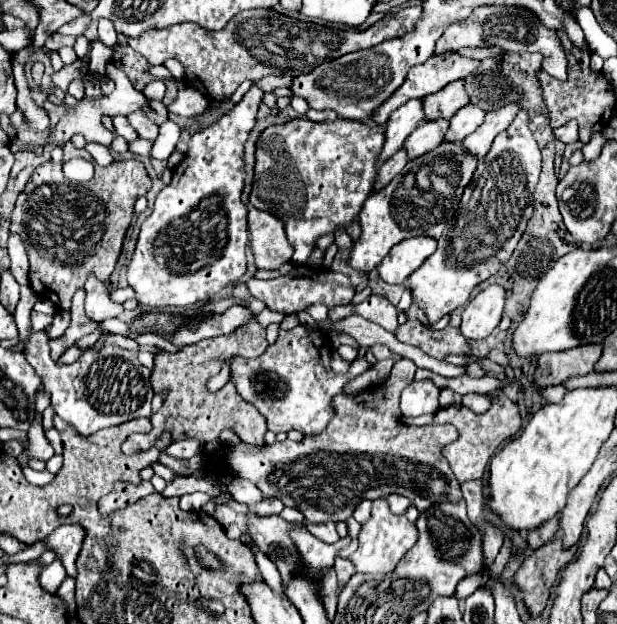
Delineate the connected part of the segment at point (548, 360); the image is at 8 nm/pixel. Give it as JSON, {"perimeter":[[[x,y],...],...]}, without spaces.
{"perimeter":[[[581,345],[561,353],[543,353],[537,359],[533,381],[539,389],[549,385],[563,385],[565,379],[587,375],[601,357],[599,345]]]}

